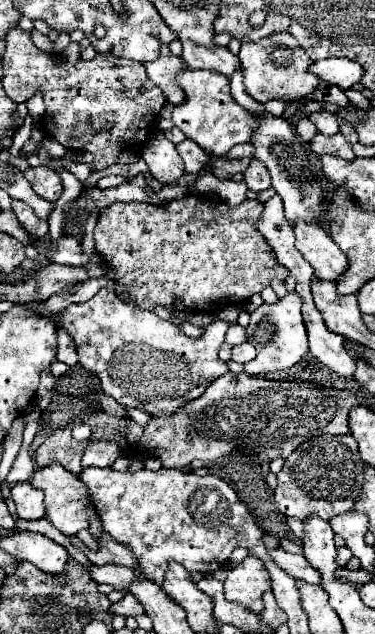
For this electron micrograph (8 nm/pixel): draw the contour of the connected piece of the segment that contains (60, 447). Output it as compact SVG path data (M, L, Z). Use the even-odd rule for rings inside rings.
M73 424L55 430L35 452L37 466L49 466L51 462L61 464L65 470L77 474L81 468L81 456L85 450L85 440L75 440L71 436Z

